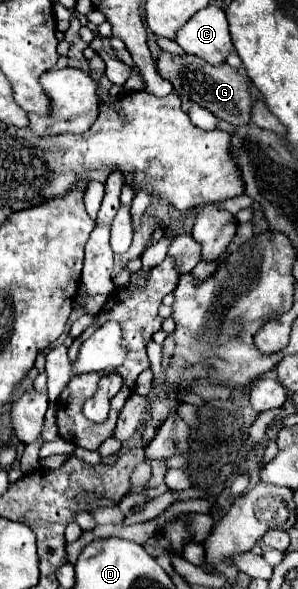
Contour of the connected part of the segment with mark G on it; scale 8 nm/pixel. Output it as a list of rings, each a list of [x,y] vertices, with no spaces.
[[[162,53],[160,59],[156,61],[158,73],[166,77],[174,85],[174,93],[178,93],[184,101],[196,101],[198,105],[210,109],[216,119],[228,121],[230,125],[248,125],[252,123],[252,105],[254,97],[250,95],[250,85],[252,81],[242,75],[238,69],[230,65],[214,67],[200,57],[194,55],[172,55],[172,53]]]

